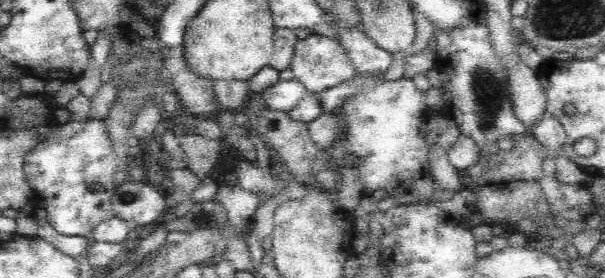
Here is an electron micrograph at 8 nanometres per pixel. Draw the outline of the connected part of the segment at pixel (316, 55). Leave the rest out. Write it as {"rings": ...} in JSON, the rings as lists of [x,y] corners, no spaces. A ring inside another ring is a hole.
{"rings":[[[316,33],[296,41],[290,67],[293,70],[294,78],[306,87],[308,93],[315,95],[328,90],[332,86],[338,86],[340,82],[352,78],[356,72],[352,61],[346,55],[344,47],[340,45],[337,38]]]}

